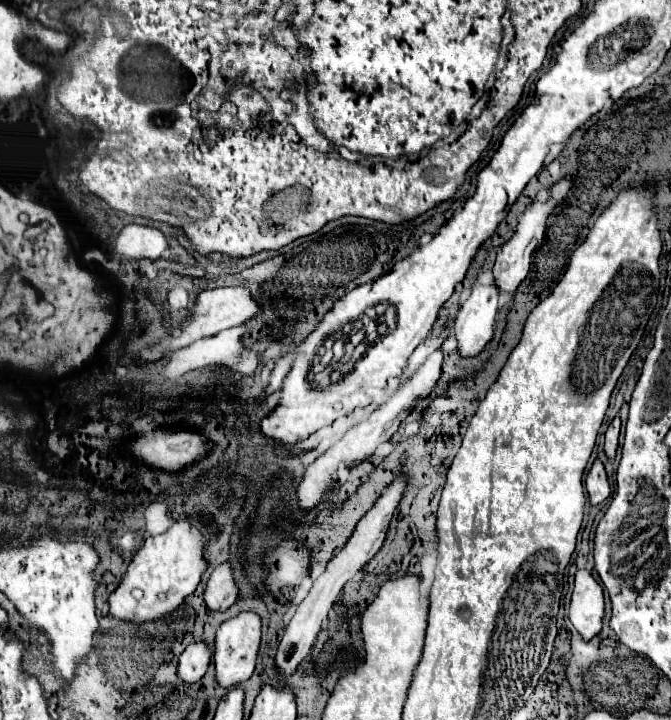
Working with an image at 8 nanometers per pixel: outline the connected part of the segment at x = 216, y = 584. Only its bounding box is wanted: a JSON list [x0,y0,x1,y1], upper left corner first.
[203,562,237,612]

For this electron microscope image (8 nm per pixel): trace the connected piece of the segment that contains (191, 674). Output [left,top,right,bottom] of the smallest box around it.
[177,642,211,684]

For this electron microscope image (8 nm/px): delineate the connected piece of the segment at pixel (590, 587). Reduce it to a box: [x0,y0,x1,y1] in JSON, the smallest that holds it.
[569,570,605,640]

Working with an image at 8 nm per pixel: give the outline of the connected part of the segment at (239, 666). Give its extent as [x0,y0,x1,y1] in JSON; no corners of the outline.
[215,612,261,688]

